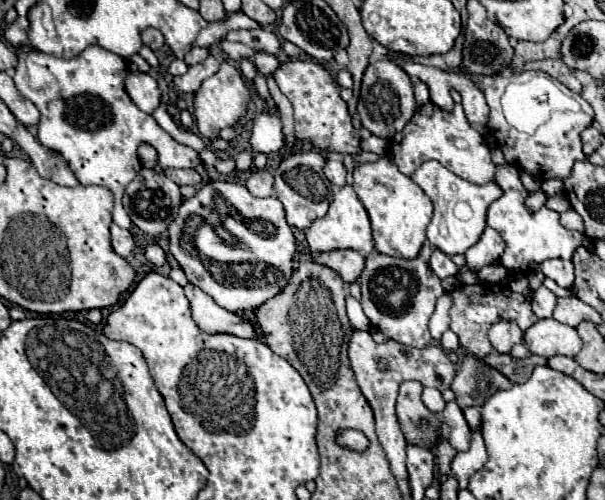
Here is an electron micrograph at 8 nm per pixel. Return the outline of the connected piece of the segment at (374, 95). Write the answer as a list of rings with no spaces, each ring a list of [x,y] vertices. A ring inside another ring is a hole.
[[[381,60],[373,62],[367,66],[363,74],[363,84],[361,84],[361,96],[357,104],[357,112],[361,118],[363,128],[367,128],[371,134],[379,138],[393,138],[397,130],[403,130],[405,122],[413,116],[413,110],[417,110],[417,102],[413,96],[413,84],[407,72],[397,66],[393,60]]]

